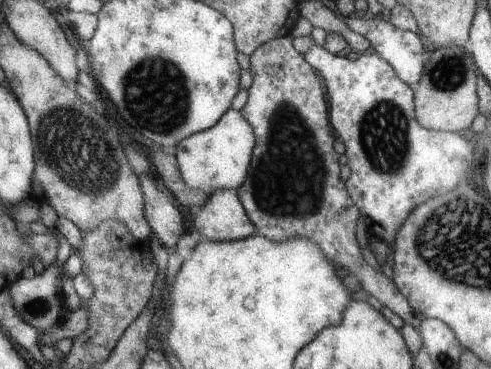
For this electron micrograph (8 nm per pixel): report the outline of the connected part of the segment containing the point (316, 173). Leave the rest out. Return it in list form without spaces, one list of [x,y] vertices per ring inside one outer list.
[[[291,33],[273,38],[254,49],[249,56],[252,84],[248,89],[248,100],[242,108],[242,114],[251,124],[256,138],[248,176],[243,185],[236,189],[243,207],[255,225],[257,234],[274,242],[284,242],[293,237],[314,241],[336,268],[343,267],[349,274],[355,274],[367,293],[376,297],[383,306],[389,307],[395,315],[399,315],[405,324],[420,331],[423,317],[414,311],[396,283],[383,272],[369,266],[361,255],[355,236],[360,209],[354,204],[347,191],[346,181],[340,176],[340,154],[334,148],[337,136],[329,121],[325,91],[319,74],[307,63],[304,54],[294,48],[293,40]]]

